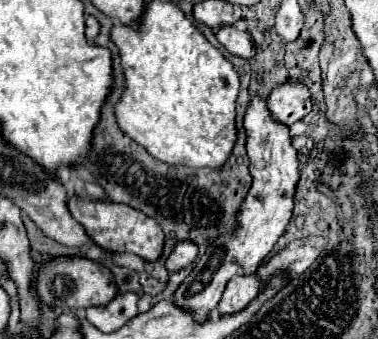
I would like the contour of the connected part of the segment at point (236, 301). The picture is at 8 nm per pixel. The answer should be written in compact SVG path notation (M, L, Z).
M257 274L231 278L221 296L217 312L219 314L235 314L235 312L243 310L259 294L259 290L261 290L261 286L259 286Z

